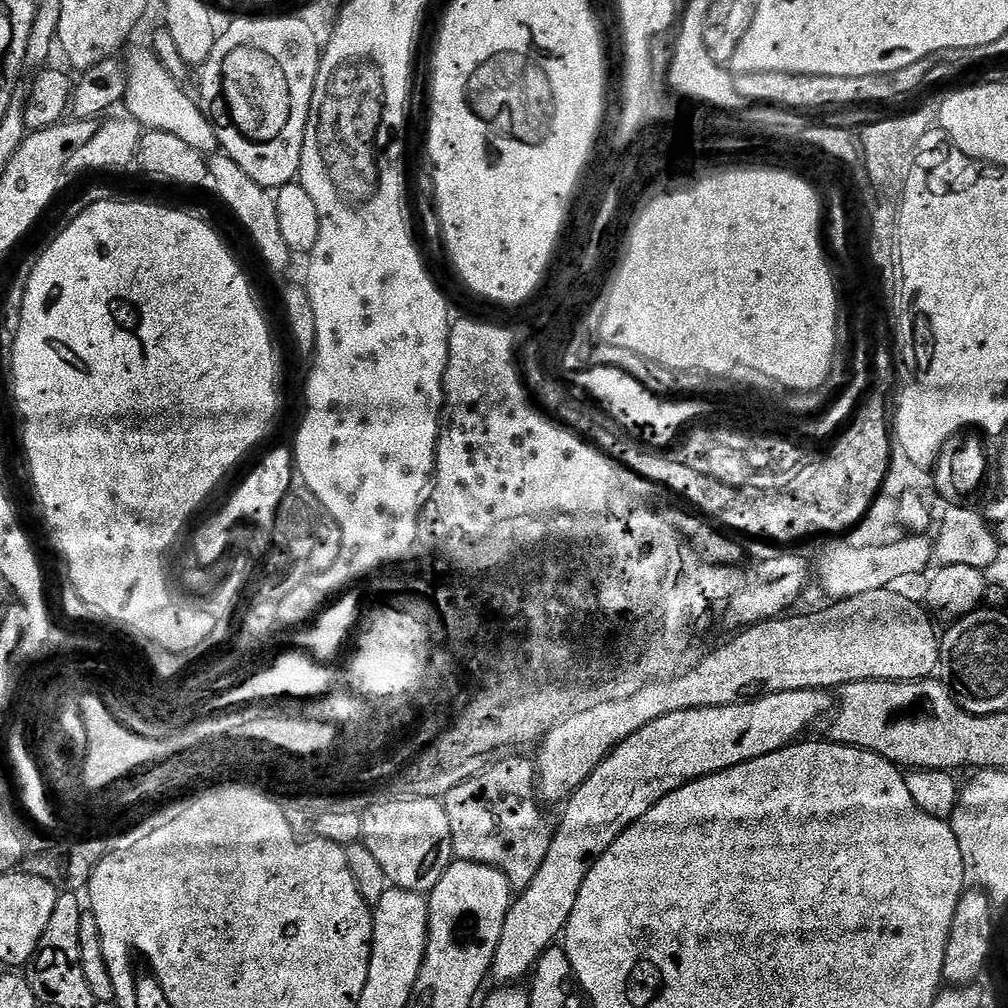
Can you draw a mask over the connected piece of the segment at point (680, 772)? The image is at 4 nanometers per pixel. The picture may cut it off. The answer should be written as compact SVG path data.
M820 690L775 692L769 696L759 696L757 700L745 700L743 704L731 704L725 708L682 710L666 714L642 726L640 732L635 732L628 740L613 748L604 761L592 771L590 778L586 778L582 786L568 797L563 805L565 808L560 816L560 824L558 820L555 825L544 861L521 891L524 893L521 896L519 893L513 899L500 931L496 952L492 956L491 978L500 980L496 982L516 982L519 981L516 980L519 976L529 975L536 959L553 947L555 940L552 939L555 936L557 939L563 933L564 925L568 923L568 912L574 906L576 895L592 861L598 859L628 827L641 820L657 802L690 782L700 780L704 776L713 776L716 772L733 768L747 760L762 758L799 741L807 733L804 731L819 718L820 711L824 708L824 696L825 693Z

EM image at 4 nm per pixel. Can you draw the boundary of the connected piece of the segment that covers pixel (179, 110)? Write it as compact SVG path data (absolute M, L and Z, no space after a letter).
M146 48L143 54L138 50L132 51L127 60L125 58L124 66L124 107L126 106L127 115L131 119L145 131L175 134L182 142L205 156L213 155L217 151L216 136L212 133L211 121L205 111L186 96L186 90L164 70L151 49Z

